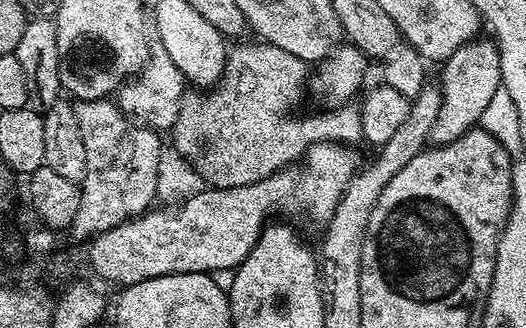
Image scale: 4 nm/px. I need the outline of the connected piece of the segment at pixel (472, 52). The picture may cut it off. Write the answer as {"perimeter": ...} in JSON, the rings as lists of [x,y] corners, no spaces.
{"perimeter":[[[477,38],[469,44],[463,44],[450,59],[443,61],[444,74],[438,78],[442,106],[438,110],[438,118],[434,118],[434,126],[430,137],[433,145],[449,144],[471,128],[477,127],[482,118],[482,110],[494,98],[494,90],[501,85],[500,56],[496,41],[492,38]]]}

